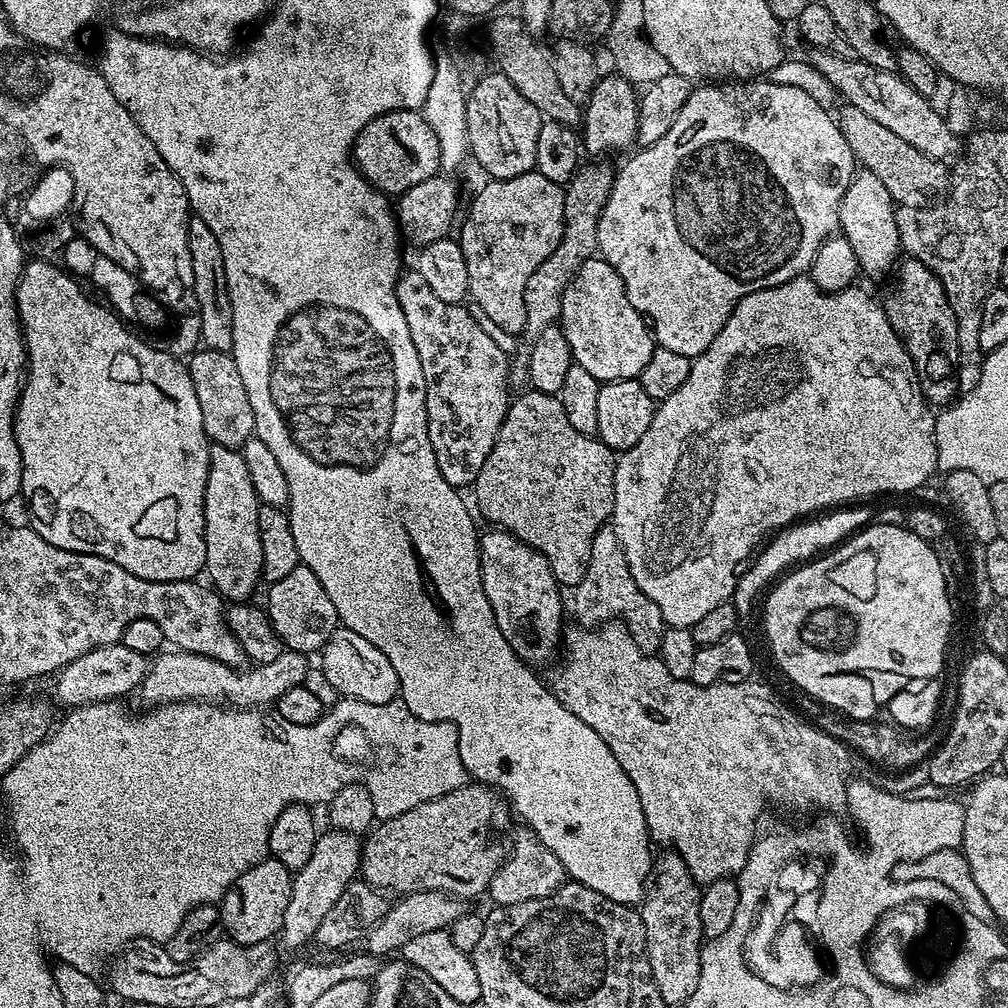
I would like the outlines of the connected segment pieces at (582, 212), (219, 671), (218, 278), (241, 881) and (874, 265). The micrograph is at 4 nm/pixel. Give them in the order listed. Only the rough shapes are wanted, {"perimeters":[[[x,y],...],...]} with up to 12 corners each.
{"perimeters":[[[588,162],[564,188],[554,254],[526,282],[523,339],[559,321],[562,294],[597,255],[613,169]],[[159,653],[140,695],[258,708],[302,685],[309,657],[232,668],[205,655]],[[193,215],[194,266],[203,347],[231,352],[234,318],[222,246]],[[258,860],[219,901],[237,944],[271,941],[293,873]],[[853,176],[839,231],[863,275],[887,277],[902,252],[890,190]]]}

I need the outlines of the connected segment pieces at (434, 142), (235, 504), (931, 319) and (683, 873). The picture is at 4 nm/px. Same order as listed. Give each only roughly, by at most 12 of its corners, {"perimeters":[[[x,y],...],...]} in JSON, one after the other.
{"perimeters":[[[423,111],[366,122],[357,172],[389,198],[442,168]],[[212,444],[204,572],[225,601],[262,584],[262,503],[243,454]],[[901,259],[884,313],[925,400],[958,392],[958,318],[942,282]],[[657,855],[638,911],[665,1005],[700,977],[701,885]]]}

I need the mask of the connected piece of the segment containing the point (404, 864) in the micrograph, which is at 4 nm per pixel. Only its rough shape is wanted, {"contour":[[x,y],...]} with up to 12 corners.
{"contour":[[465,782],[367,833],[359,875],[396,894],[483,893],[507,800]]}

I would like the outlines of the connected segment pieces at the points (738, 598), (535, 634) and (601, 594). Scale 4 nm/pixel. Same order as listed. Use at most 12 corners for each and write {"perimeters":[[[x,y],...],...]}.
{"perimeters":[[[840,508],[775,533],[737,577],[739,615],[790,567],[865,527],[873,509]],[[481,531],[482,590],[529,666],[565,631],[550,562],[514,534]],[[611,526],[594,534],[571,593],[585,628],[622,622],[645,654],[662,610],[634,582]]]}

